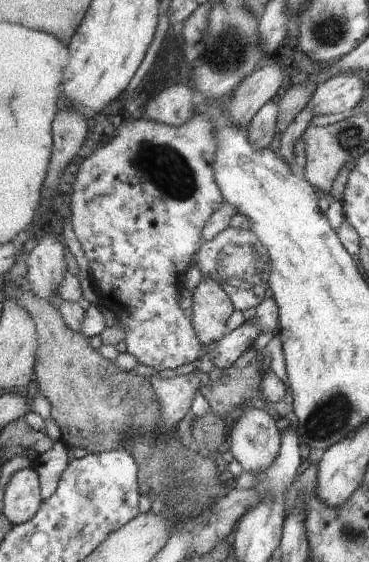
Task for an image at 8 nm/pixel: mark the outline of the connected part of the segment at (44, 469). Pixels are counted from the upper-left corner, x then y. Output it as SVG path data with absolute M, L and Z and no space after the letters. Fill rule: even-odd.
M59 439L49 451L35 457L31 464L40 477L43 501L57 491L61 476L70 464L67 448L63 439Z

